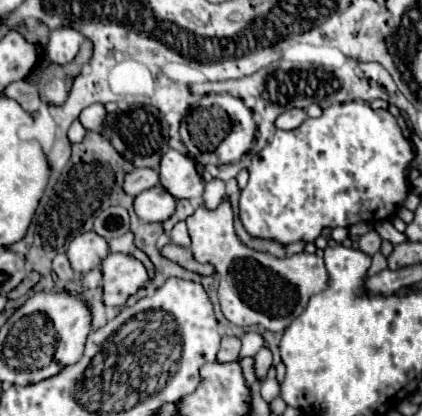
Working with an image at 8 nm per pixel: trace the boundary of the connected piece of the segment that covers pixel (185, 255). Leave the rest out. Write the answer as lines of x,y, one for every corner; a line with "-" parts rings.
166,244
166,246
162,248
162,256
168,258
168,260
172,260
172,262
176,262
176,264
180,264
180,266
186,268
186,270
196,272
196,274
202,274
202,276
214,274
214,266
196,262
194,256
192,256
192,252
190,252
188,248
182,248
182,246
176,246
176,244

